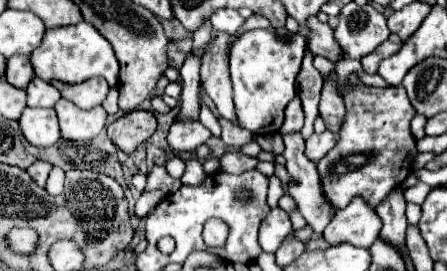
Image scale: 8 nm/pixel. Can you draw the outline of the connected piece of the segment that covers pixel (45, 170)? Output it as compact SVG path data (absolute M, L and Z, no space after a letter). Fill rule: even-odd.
M36 160L32 166L28 166L28 170L26 170L26 172L32 176L32 180L34 180L40 188L44 188L44 186L46 186L46 180L48 180L50 170L52 170L52 164L42 162L42 160Z

